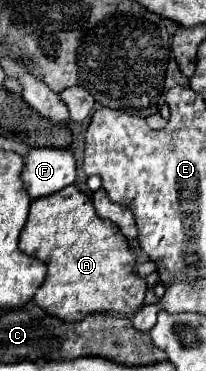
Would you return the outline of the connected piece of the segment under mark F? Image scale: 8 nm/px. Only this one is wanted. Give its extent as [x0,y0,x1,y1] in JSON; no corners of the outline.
[22,149,76,199]

